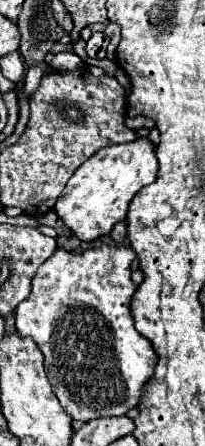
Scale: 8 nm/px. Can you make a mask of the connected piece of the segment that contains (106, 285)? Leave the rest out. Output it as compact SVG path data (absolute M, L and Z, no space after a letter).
M104 243L100 247L86 249L82 253L70 253L64 247L58 247L54 251L54 255L38 269L36 277L32 279L30 297L24 303L20 303L20 307L16 307L16 331L18 331L18 335L34 339L34 343L38 345L38 349L44 355L44 367L46 367L48 379L52 383L52 389L54 389L56 397L60 399L60 405L76 421L84 421L86 423L86 421L92 421L92 419L98 419L98 417L126 415L128 409L132 409L132 407L136 407L140 403L140 399L142 399L142 395L146 391L146 385L148 385L148 381L152 379L152 375L156 371L156 351L154 351L152 343L134 329L134 319L132 319L132 313L128 309L128 301L132 299L132 295L136 291L136 283L132 281L132 269L130 269L130 263L134 261L134 257L136 257L136 253L134 253L132 245L106 245Z

